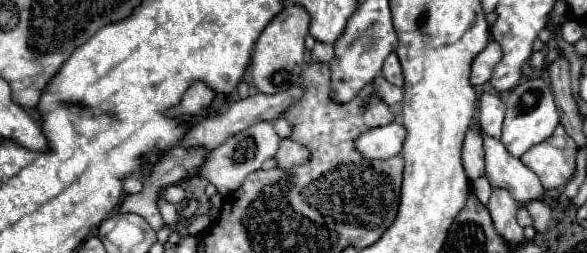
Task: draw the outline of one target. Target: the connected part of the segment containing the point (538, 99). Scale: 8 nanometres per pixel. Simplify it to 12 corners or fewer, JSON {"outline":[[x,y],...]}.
{"outline":[[550,84],[508,92],[500,140],[516,158],[560,124]]}

